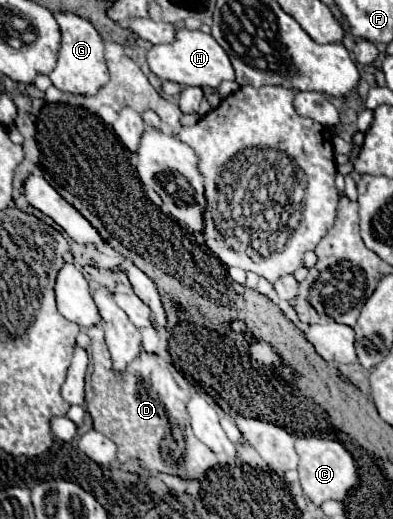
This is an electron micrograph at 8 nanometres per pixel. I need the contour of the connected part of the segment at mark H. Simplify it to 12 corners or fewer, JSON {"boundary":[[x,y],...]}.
{"boundary":[[177,27],[147,51],[163,81],[217,89],[235,79],[219,43]]}

